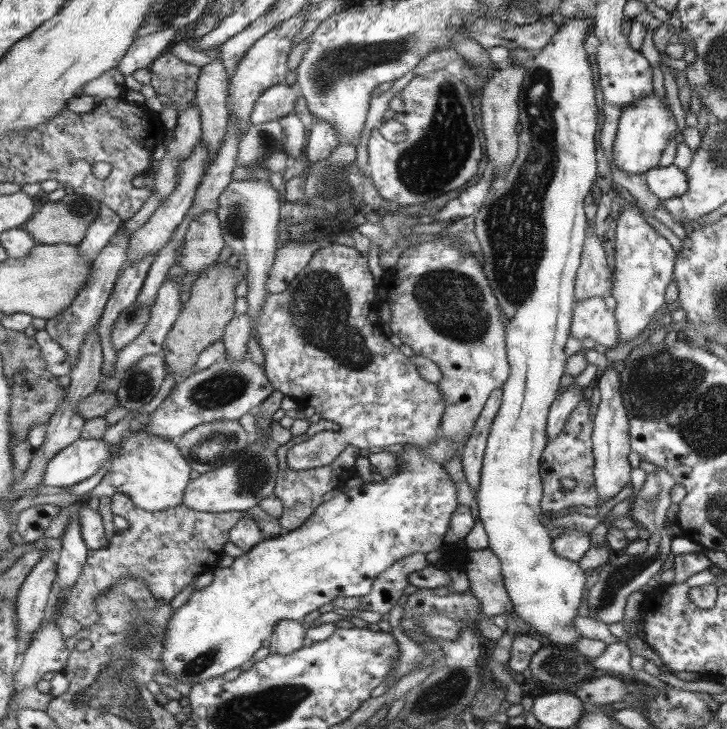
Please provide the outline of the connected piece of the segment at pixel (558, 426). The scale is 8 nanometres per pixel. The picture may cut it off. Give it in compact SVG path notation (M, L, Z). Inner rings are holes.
M572 384L561 395L558 395L558 398L554 400L550 407L550 416L546 424L549 440L554 440L558 435L563 434L568 416L578 406L582 396L587 393L589 393L589 389Z

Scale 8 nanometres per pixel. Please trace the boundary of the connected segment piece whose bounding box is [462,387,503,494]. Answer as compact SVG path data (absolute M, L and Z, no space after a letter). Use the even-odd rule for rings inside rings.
M502 387L494 390L485 404L485 410L482 411L481 418L478 418L474 430L468 437L467 444L462 451L462 464L464 474L470 488L478 492L481 484L481 471L483 468L483 456L486 452L487 438L490 434L490 428L498 408L502 404Z

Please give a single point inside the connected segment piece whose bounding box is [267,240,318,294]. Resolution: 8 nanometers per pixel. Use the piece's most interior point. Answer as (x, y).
(290, 259)

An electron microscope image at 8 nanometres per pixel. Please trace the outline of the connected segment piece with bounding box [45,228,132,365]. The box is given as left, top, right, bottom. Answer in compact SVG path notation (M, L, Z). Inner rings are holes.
M124 228L118 229L110 239L110 242L100 250L100 254L94 259L91 274L89 274L86 285L84 285L84 289L80 289L80 293L76 295L70 308L66 308L58 316L46 319L46 332L48 332L56 344L62 346L62 350L68 350L68 356L70 356L72 365L78 362L80 344L84 344L84 336L88 334L88 330L92 332L94 326L97 326L106 303L112 294L114 285L120 278L122 265L126 262L126 251L128 251L130 246L130 237L132 237L132 234L126 234Z

